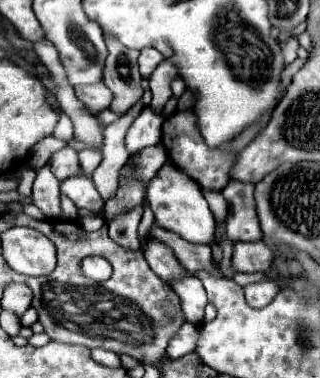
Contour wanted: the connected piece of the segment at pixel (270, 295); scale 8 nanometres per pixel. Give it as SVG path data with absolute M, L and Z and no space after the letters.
M265 279L265 281L259 281L259 283L247 285L247 287L245 287L245 299L247 299L247 303L249 303L251 307L259 309L259 307L269 305L269 303L275 299L277 291L279 291L277 283L271 281L271 279Z

